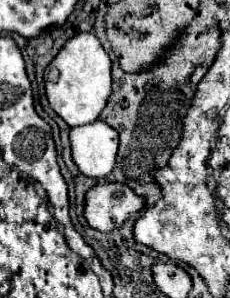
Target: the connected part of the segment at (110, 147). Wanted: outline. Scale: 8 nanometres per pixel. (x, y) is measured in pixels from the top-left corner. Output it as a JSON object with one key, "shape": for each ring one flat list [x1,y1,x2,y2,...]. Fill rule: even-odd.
{"shape":[[104,121,70,129,72,159,86,177,104,179,116,167,118,131]]}

